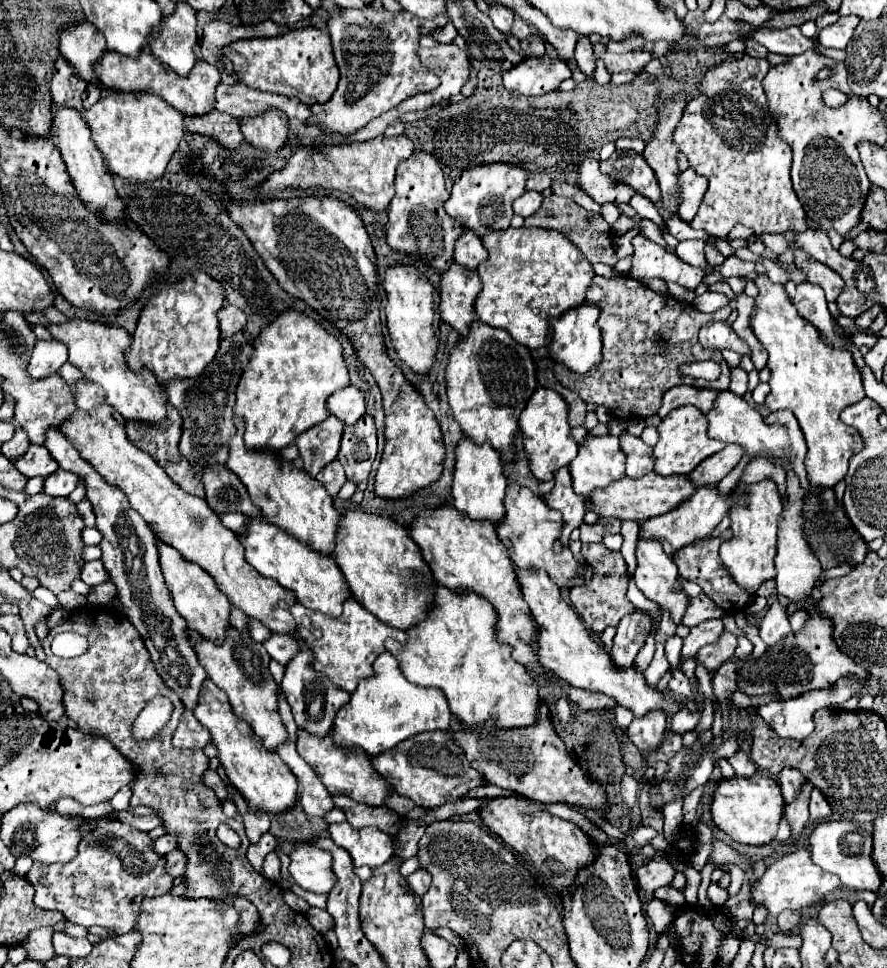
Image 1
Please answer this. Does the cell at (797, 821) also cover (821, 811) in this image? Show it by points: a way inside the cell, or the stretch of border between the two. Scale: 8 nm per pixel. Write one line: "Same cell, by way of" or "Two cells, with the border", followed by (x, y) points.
Two cells, with the border (810, 822), (810, 811), (808, 806), (811, 791), (814, 788)

